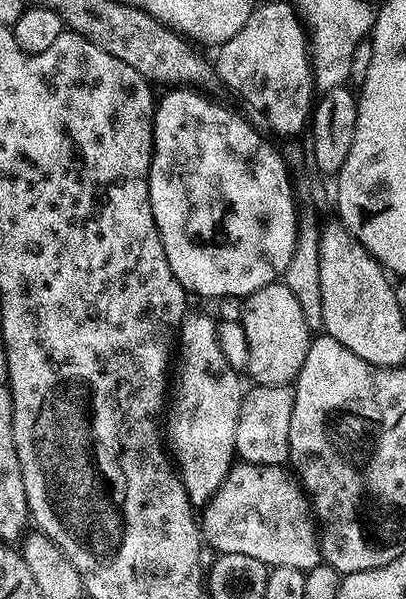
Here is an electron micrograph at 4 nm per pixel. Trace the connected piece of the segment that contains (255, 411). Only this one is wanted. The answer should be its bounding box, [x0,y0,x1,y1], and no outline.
[235,383,295,465]

